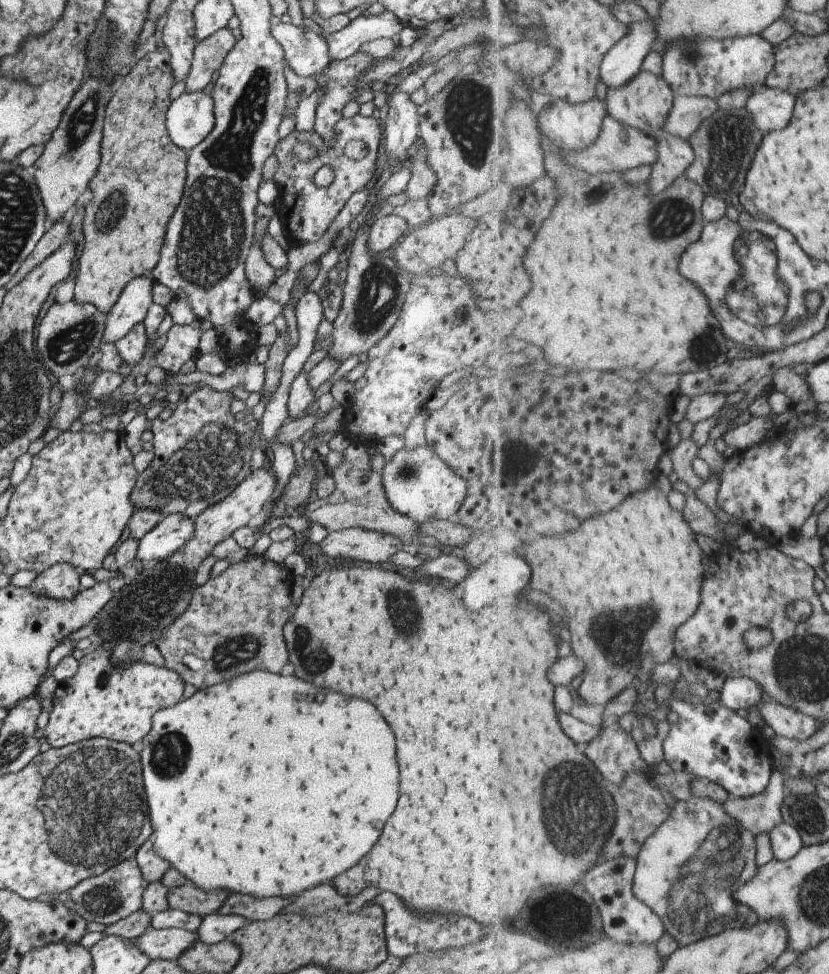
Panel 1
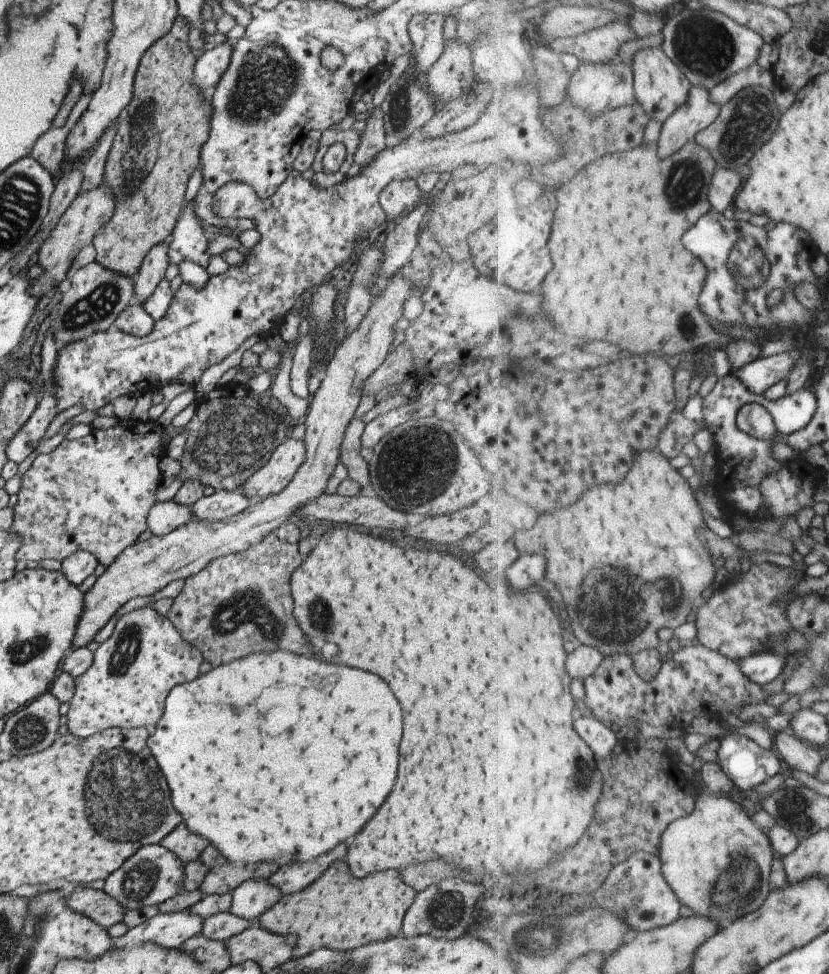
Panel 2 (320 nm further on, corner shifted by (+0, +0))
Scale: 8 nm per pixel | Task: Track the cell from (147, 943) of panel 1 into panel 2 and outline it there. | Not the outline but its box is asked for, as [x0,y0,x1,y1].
[200,911,257,942]

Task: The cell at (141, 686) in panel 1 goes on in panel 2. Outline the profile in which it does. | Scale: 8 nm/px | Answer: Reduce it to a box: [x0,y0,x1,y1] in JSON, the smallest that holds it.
[67,604,203,738]

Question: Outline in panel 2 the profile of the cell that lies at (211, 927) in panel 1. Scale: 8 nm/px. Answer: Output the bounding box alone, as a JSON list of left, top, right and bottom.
[228,878,283,921]

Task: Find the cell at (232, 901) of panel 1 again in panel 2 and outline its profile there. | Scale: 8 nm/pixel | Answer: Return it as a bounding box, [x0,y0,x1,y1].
[267,844,345,895]

